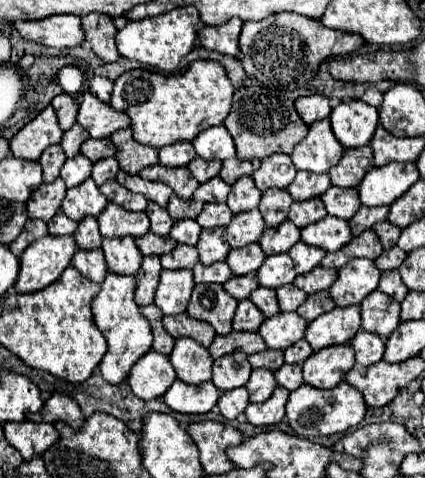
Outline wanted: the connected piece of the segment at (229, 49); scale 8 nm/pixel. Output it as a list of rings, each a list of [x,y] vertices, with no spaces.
[[[233,17],[231,21],[227,21],[221,27],[203,25],[201,31],[197,31],[197,39],[199,39],[201,47],[205,47],[209,51],[217,51],[221,55],[237,57],[239,55],[241,25],[243,25],[243,21],[237,17]]]

